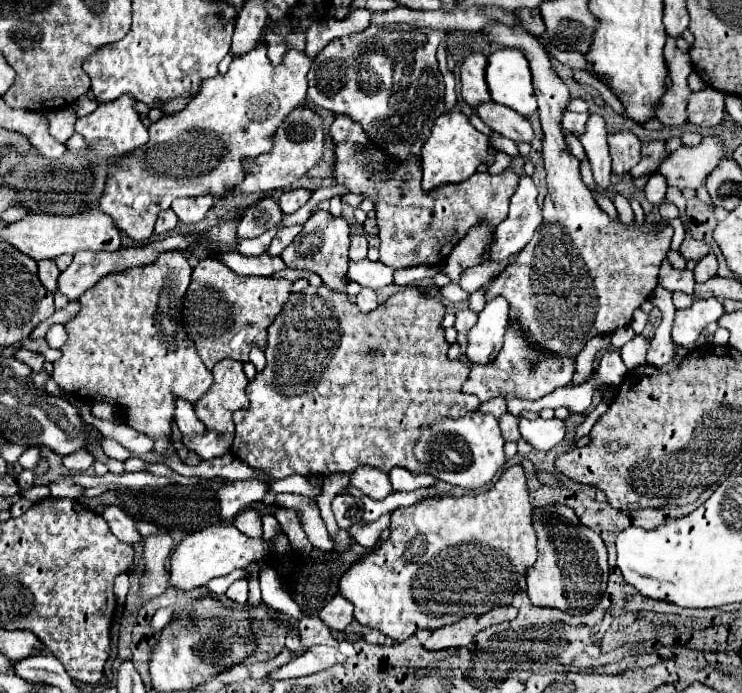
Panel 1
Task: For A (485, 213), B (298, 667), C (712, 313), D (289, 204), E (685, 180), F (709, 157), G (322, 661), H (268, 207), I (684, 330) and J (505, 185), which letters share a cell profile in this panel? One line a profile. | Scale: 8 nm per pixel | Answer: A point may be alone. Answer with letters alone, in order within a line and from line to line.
A J
B G
C I
D
E F
H

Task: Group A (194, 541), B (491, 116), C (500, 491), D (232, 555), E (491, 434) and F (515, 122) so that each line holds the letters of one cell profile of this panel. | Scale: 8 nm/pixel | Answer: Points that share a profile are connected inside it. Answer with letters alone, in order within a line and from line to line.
A D
B F
C
E

